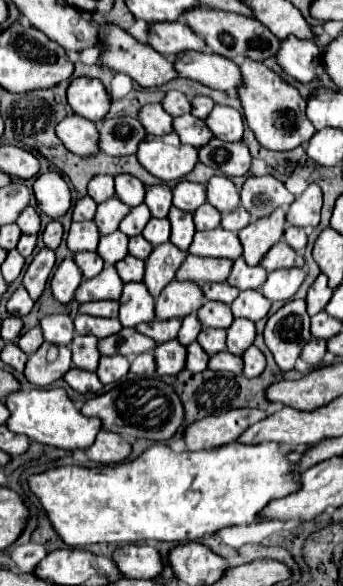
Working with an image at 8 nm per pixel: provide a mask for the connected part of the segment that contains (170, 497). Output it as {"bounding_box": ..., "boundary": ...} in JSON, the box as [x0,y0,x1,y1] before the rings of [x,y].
{"bounding_box":[28,443,298,547],"boundary":[[[228,443],[228,447],[216,447],[214,451],[182,451],[176,453],[172,451],[168,445],[152,445],[148,447],[142,455],[138,455],[132,461],[124,461],[124,463],[112,463],[112,465],[102,465],[102,467],[78,467],[78,465],[64,465],[64,467],[56,467],[56,469],[48,469],[44,473],[32,475],[28,477],[28,487],[30,491],[38,497],[42,509],[48,515],[48,521],[52,523],[54,531],[58,533],[58,537],[68,545],[68,547],[84,547],[90,543],[136,543],[136,541],[146,541],[146,539],[154,539],[154,541],[194,541],[206,535],[216,533],[222,527],[228,525],[244,525],[244,523],[256,523],[258,521],[258,513],[264,509],[264,505],[272,499],[284,497],[288,493],[294,493],[298,489],[298,481],[296,481],[296,473],[294,473],[294,463],[290,463],[286,459],[286,453],[280,453],[276,443],[260,443],[260,445],[242,445],[242,443]]]}

